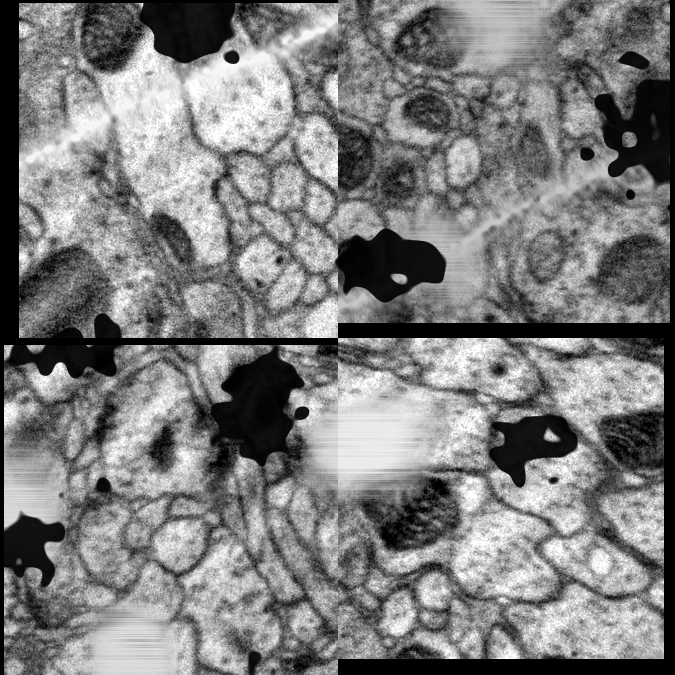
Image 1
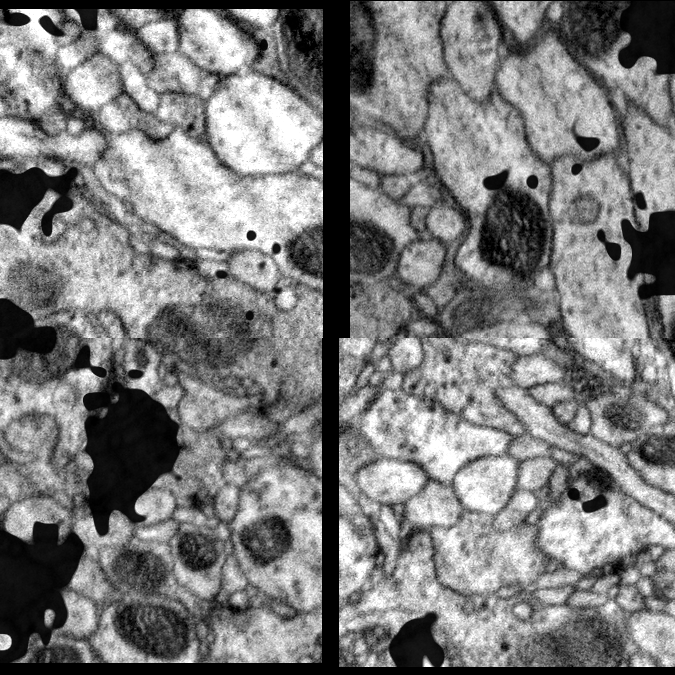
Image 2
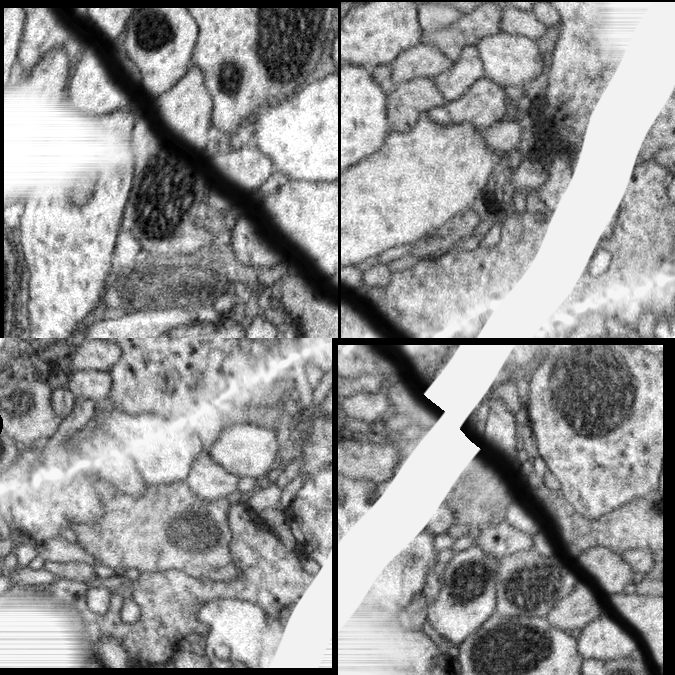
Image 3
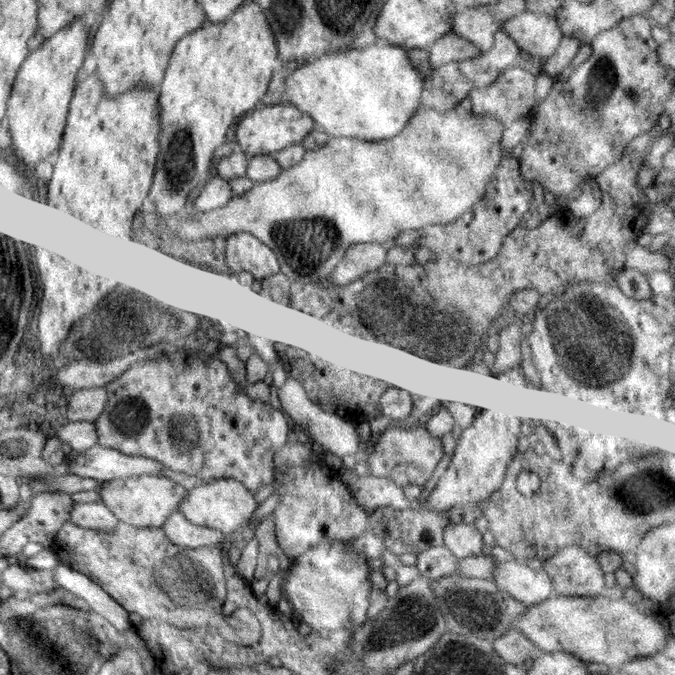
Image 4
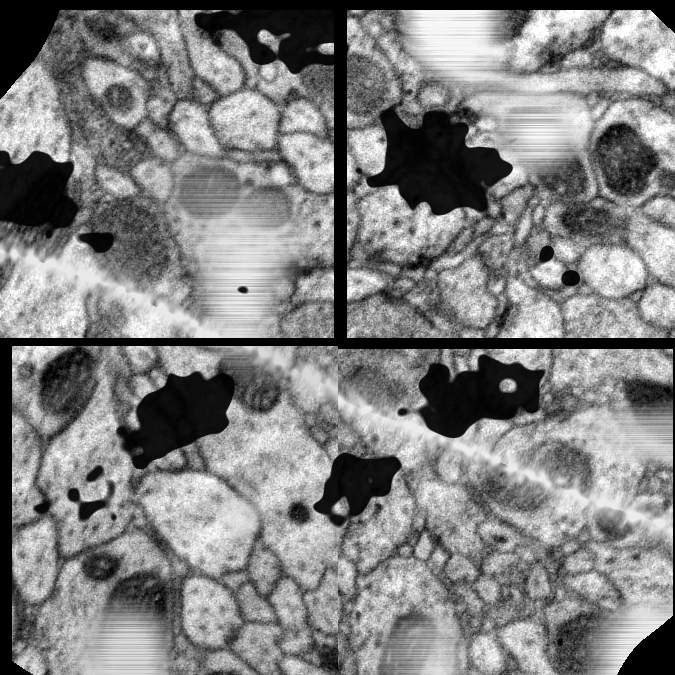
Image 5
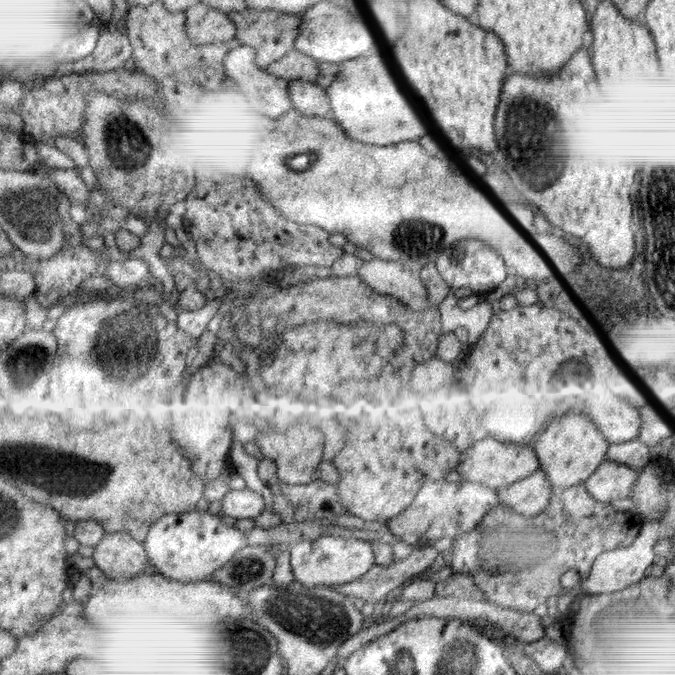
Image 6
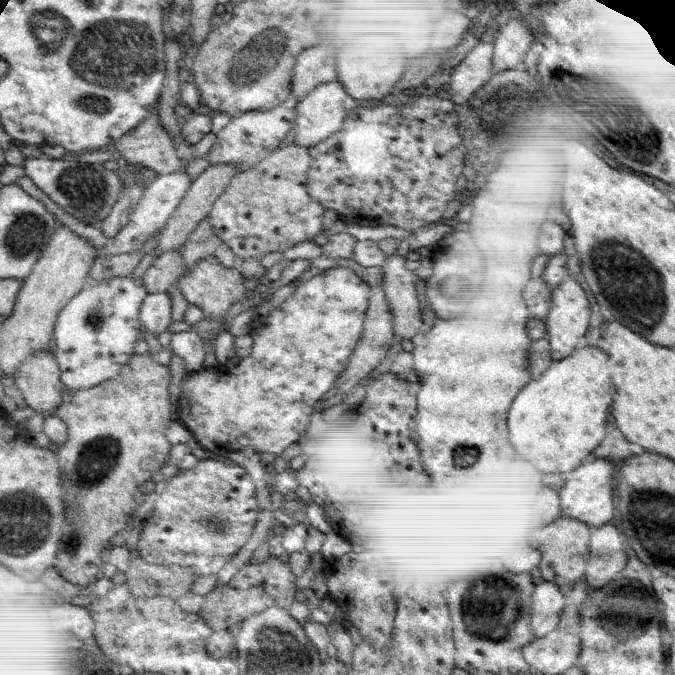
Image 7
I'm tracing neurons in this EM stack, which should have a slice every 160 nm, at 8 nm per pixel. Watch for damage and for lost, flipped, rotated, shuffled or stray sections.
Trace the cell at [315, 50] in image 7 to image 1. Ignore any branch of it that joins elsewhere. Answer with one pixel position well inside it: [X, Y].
[155, 598]

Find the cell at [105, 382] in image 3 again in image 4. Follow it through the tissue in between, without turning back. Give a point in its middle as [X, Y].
[82, 436]

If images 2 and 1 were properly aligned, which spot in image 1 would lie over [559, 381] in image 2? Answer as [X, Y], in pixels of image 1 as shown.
[297, 462]

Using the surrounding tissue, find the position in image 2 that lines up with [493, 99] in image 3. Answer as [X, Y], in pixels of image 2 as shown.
[125, 112]

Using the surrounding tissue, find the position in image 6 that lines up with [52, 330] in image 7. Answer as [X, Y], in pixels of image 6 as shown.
[190, 583]

